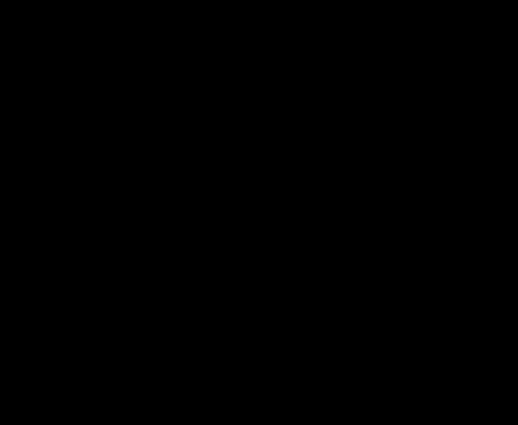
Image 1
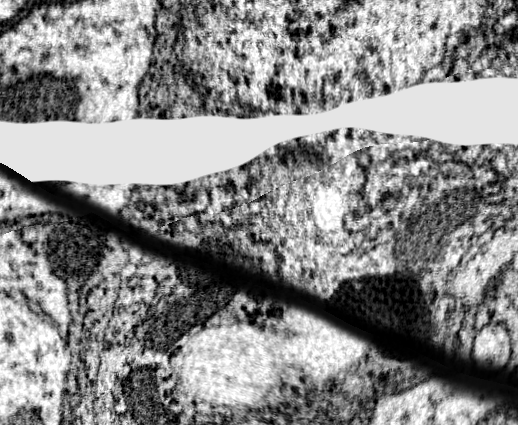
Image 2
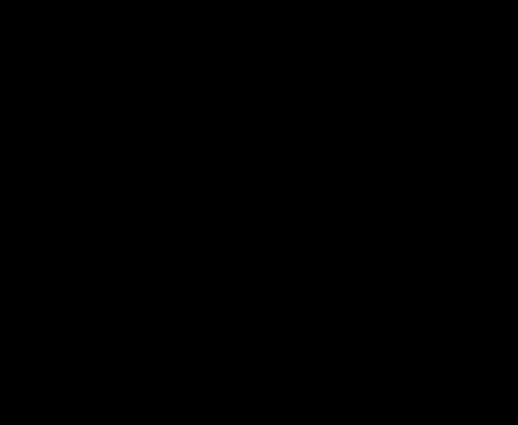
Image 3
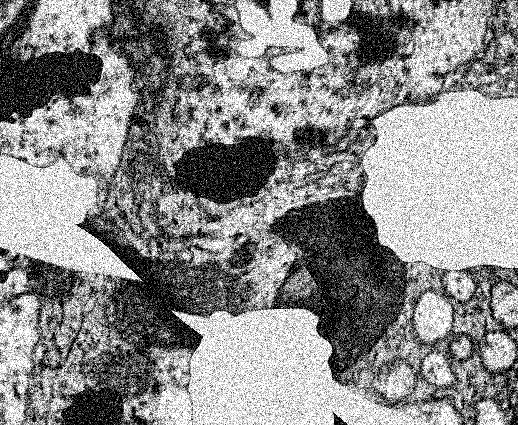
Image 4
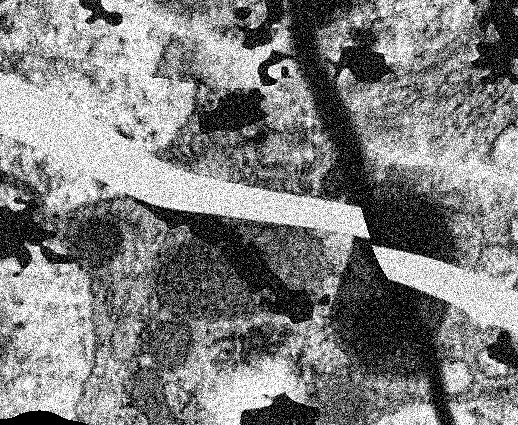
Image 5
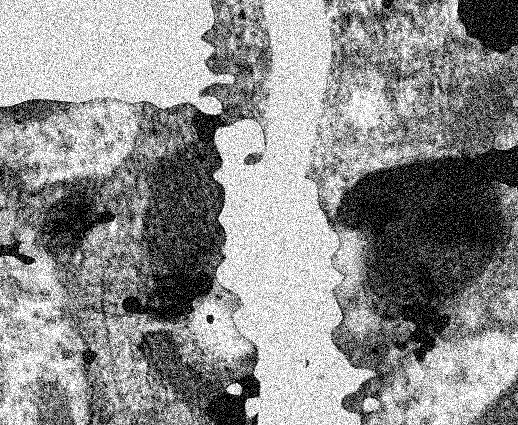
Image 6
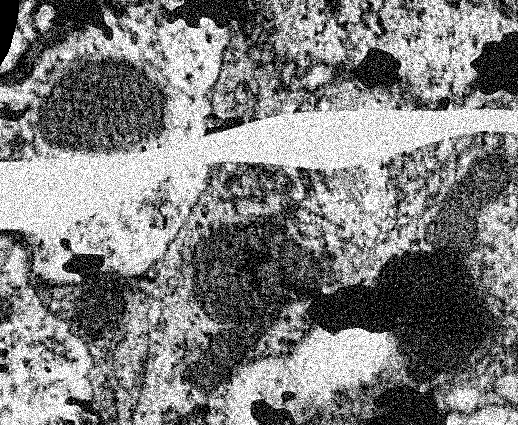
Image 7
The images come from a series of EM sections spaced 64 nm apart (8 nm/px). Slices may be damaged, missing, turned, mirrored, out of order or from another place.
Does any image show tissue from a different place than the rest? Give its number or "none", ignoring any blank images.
none

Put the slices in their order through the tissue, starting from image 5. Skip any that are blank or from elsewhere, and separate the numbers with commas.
5, 4, 6, 2, 7

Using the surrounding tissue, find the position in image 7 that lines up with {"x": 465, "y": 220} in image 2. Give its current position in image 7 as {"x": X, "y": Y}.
{"x": 497, "y": 199}

